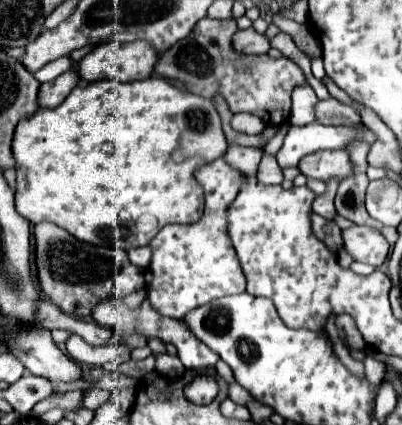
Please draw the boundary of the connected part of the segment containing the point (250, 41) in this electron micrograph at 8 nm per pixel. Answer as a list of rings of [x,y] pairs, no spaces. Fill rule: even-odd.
[[[249,27],[233,35],[233,51],[243,55],[261,55],[269,51],[269,41],[253,27]]]

